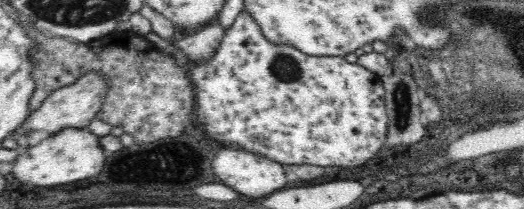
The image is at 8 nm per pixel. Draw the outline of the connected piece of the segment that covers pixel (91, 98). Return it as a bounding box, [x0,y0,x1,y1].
[19,73,106,139]

